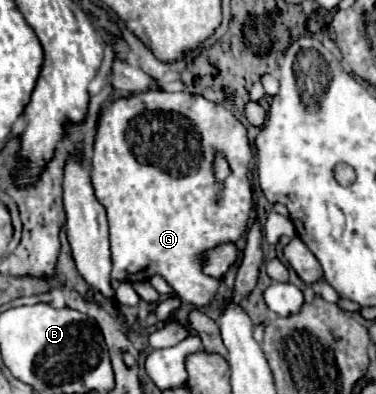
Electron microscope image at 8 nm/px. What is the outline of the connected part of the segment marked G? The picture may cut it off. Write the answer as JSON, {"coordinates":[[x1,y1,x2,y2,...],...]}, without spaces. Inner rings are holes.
{"coordinates":[[142,92,142,94,134,94,128,98,118,98,112,102,112,106,108,110,102,112,100,122,98,122,98,134,94,140,94,158,92,158,92,184,94,184,94,194,98,198,98,202,106,208,108,214,108,222,110,222,110,246,112,246,112,278,120,280,120,282,142,282,152,278,154,274,160,274,172,288,174,294,178,294,182,300,186,300,188,304,196,306,196,308,208,308,210,302,216,296,216,290,220,286,220,282,212,276,206,276,202,272,202,258,206,254,206,250,212,250,220,244,228,244,228,242,236,242,240,240,248,226,250,226,250,210,252,210,252,186,248,180,248,164,252,158,252,148,248,144,246,138,246,128,222,106,216,102,210,102,202,96,190,94,190,92],[128,132,136,132,136,142,138,142,138,158,134,154,134,148,130,146,126,134],[216,154,222,154,228,160,230,166,230,176,220,182,214,176,214,158]]}

